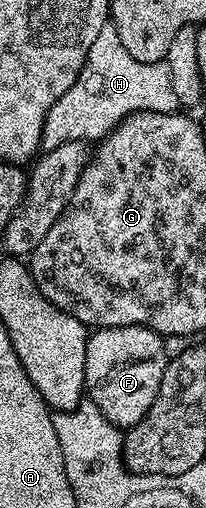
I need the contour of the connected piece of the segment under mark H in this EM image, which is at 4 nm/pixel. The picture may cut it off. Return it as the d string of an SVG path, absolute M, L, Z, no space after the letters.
M108 22L100 26L100 34L96 42L92 42L92 50L88 50L86 65L80 70L76 82L48 112L42 131L42 148L64 146L64 142L73 140L98 142L134 112L176 112L179 108L166 63L136 62L136 58L124 50L116 26Z

